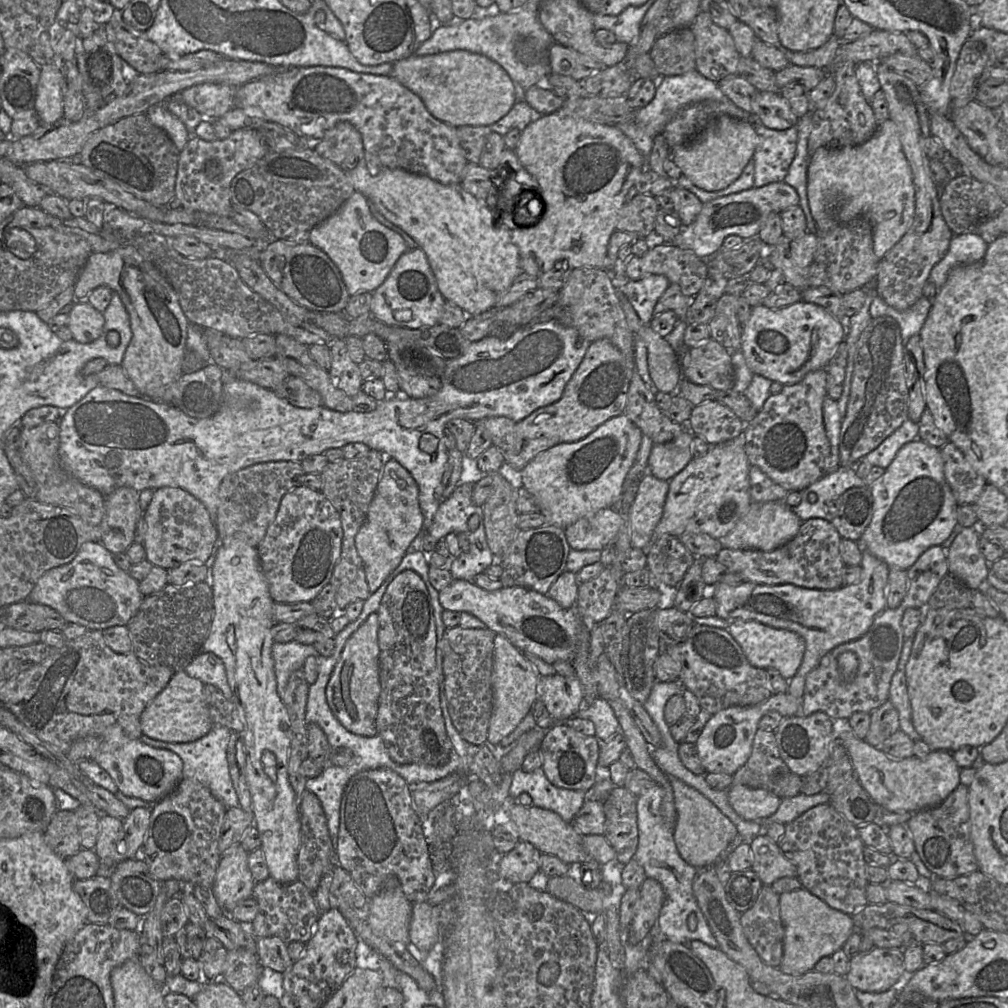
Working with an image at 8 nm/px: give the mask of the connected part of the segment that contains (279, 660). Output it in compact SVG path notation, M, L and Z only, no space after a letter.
M292 640L286 643L274 643L272 657L277 683L277 693L282 700L290 675L303 667L305 659L310 656L318 656L313 645L302 644Z

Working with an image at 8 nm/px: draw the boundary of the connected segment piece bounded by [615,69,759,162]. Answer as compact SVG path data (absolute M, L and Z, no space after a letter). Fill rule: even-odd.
M697 69L686 72L681 75L661 76L657 80L656 93L653 100L643 108L635 109L634 119L627 123L620 123L615 125L628 138L630 138L637 150L648 162L651 154L655 137L662 133L665 125L674 117L674 115L683 107L701 102L704 100L719 101L719 110L721 113L731 117L752 121L758 120L750 112L746 112L737 105L735 105L722 91L716 82L702 75Z

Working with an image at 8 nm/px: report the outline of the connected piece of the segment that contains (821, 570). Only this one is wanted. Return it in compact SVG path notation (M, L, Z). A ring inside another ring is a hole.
M811 518L802 522L797 535L792 540L773 551L722 548L716 558L727 568L727 573L739 574L743 581L765 585L793 584L804 588L835 590L843 587L845 564L840 554L841 539L831 521Z

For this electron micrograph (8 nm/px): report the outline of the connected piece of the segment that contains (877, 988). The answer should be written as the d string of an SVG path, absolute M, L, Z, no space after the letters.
M877 948L868 953L858 953L850 958L850 968L845 976L854 990L881 993L894 985L900 985L905 979L903 949Z

